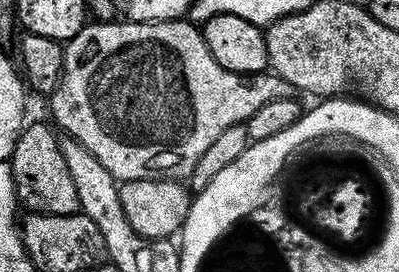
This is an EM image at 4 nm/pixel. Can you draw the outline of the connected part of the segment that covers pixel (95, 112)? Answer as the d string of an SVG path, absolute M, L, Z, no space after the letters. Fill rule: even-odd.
M124 18L121 24L108 24L112 22L92 23L85 23L83 30L74 39L64 44L64 69L60 75L58 86L50 93L53 120L51 120L51 123L61 133L64 131L63 135L65 137L76 140L90 154L94 154L94 158L98 158L98 162L102 162L102 166L110 172L117 182L126 180L183 181L191 173L194 162L198 162L198 158L202 158L203 152L218 139L218 134L222 134L222 130L227 130L229 126L234 126L235 124L245 123L250 118L250 114L254 114L254 110L259 110L260 107L266 106L266 102L274 102L274 98L293 98L297 95L298 90L293 84L286 82L271 70L250 73L231 72L222 66L218 66L214 54L210 54L210 50L206 46L203 31L187 18L158 20L155 22Z

